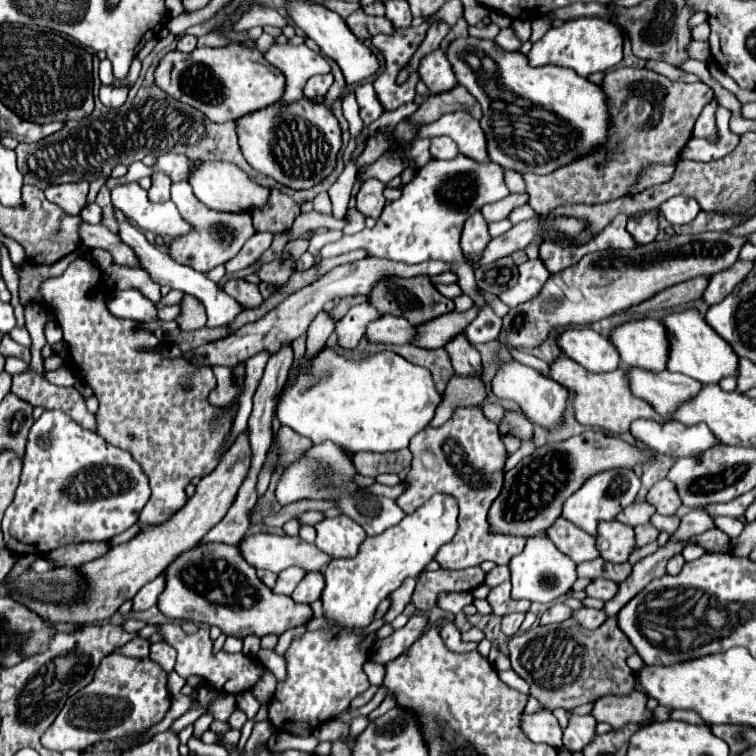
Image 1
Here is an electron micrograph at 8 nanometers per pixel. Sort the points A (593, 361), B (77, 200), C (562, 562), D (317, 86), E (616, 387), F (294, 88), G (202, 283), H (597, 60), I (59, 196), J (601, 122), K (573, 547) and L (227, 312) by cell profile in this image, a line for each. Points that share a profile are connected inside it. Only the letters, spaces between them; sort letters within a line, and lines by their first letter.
A
B I
C
D
E
F
G L
H
J
K

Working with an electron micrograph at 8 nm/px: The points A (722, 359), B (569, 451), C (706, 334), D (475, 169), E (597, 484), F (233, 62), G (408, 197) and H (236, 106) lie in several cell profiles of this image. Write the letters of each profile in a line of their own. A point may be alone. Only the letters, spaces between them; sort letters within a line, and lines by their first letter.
A C
B
D G
E
F H

